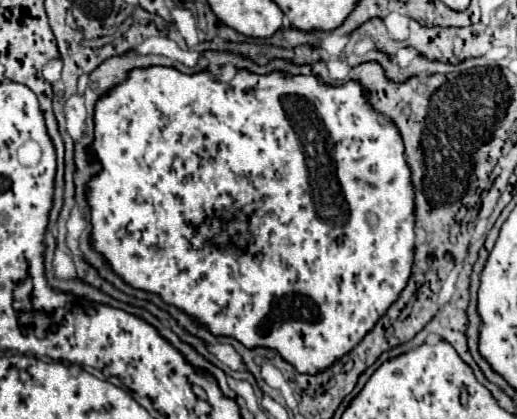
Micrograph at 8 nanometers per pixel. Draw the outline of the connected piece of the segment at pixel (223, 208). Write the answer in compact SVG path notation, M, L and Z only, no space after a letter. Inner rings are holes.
M163 66L131 70L127 80L115 86L113 90L109 90L107 96L103 96L95 106L93 150L97 152L97 158L101 162L101 172L89 182L89 194L87 194L87 200L91 206L93 246L111 262L113 270L127 284L131 284L133 288L159 294L167 304L181 308L183 312L191 314L199 324L205 324L215 336L233 336L247 348L255 348L255 346L275 348L282 358L287 358L287 362L291 362L297 368L297 372L303 372L303 374L321 372L363 340L363 336L399 298L401 290L405 288L411 276L413 246L415 246L415 232L413 232L415 200L413 200L413 186L411 186L411 170L405 162L403 140L399 136L399 130L395 128L393 122L379 124L379 118L381 114L377 114L367 104L361 92L361 86L353 80L343 86L329 86L329 84L323 84L313 74L283 76L279 72L273 72L267 76L257 76L247 70L239 70L233 82L221 84L221 82L213 82L209 72L199 72L189 76L189 74L181 74L175 68L163 68ZM129 166L135 166L135 172L131 172ZM315 170L337 170L337 180L333 182L335 188L323 188L325 180L315 178ZM337 186L339 186L337 194L339 198L343 196L343 202L345 202L343 208L339 204L339 212L337 212L337 196L335 196ZM251 196L253 196L253 202L263 202L263 204L261 208L249 214L249 230L251 230L249 246L239 248L233 242L225 242L219 248L213 240L221 232L221 224L229 222L231 214L237 216L245 204L251 204ZM307 304L318 305L319 318L313 322L305 321L307 316L295 316L295 310L307 310Z

